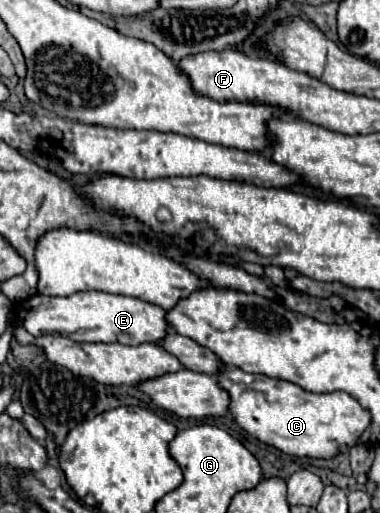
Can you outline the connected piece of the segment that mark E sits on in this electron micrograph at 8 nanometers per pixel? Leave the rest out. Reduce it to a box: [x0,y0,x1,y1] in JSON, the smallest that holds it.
[21,291,167,345]

